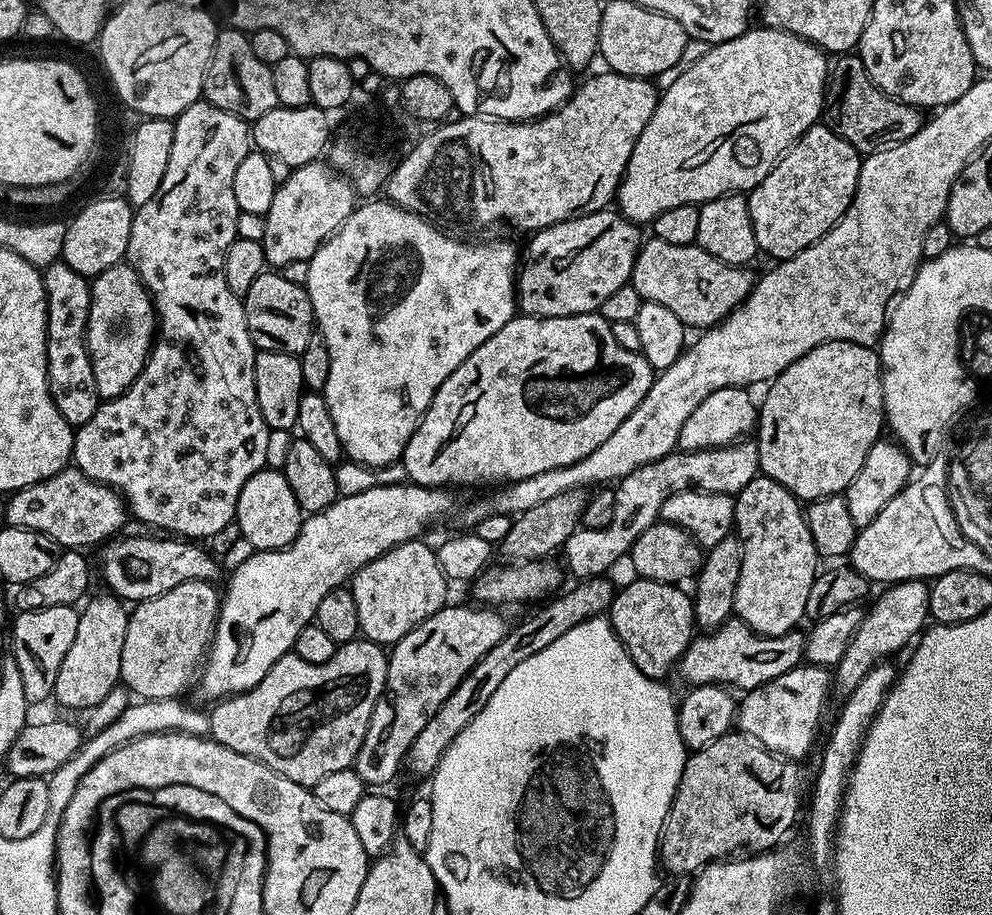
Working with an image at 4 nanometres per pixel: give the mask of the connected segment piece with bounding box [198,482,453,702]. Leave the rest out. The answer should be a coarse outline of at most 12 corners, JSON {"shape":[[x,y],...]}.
{"shape":[[451,491],[340,496],[231,569],[198,676],[249,692],[318,602],[421,539]]}

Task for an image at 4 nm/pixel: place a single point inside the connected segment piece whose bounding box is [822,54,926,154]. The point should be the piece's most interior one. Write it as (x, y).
(856, 108)

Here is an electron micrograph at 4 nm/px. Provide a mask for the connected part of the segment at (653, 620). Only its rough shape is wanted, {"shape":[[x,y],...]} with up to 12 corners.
{"shape":[[632,578],[606,611],[652,680],[694,635],[693,597]]}

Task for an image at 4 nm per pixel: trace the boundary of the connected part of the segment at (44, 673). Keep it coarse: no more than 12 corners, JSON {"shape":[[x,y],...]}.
{"shape":[[70,604],[15,613],[10,653],[30,702],[55,693]]}

